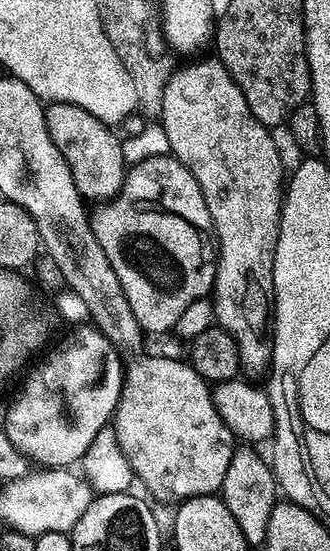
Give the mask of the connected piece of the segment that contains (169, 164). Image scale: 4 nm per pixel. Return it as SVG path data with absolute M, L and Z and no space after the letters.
M173 156L146 159L126 171L123 189L117 199L100 205L96 210L99 211L91 214L91 227L99 242L109 244L113 272L117 272L117 280L121 280L121 288L125 288L136 327L151 334L174 331L185 308L189 308L193 300L208 297L215 285L217 239L209 208L205 208L205 196L201 196L193 172Z

